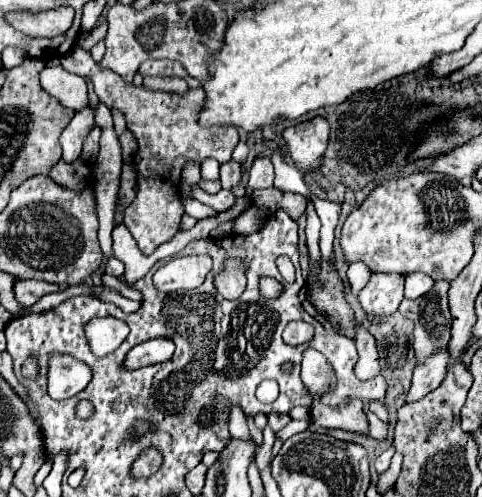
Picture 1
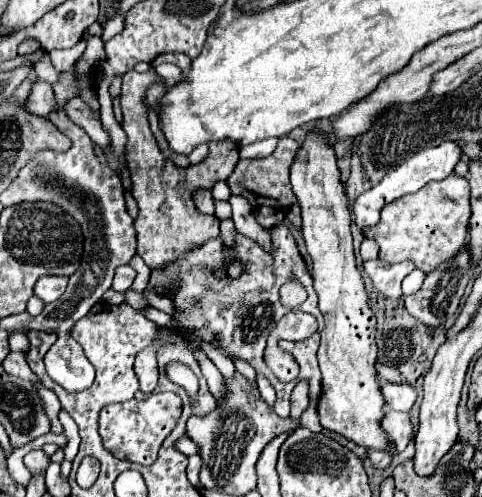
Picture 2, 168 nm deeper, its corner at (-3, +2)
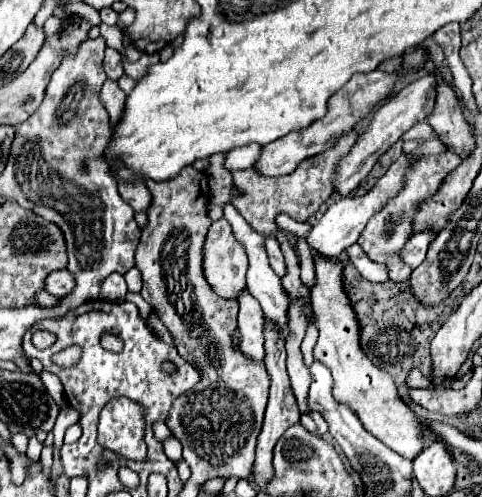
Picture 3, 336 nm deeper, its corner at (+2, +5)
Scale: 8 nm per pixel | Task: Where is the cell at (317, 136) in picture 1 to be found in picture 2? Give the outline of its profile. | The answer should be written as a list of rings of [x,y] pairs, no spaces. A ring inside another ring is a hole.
[[[314,130],[306,136],[290,170],[292,188],[302,206],[302,236],[314,264],[314,290],[326,322],[318,348],[322,372],[318,414],[326,430],[332,430],[368,450],[390,450],[388,434],[380,426],[380,420],[386,414],[386,402],[376,380],[376,316],[368,306],[364,282],[356,268],[350,236],[352,214],[348,214],[348,198],[340,182],[334,148],[324,146],[324,138],[316,142],[318,132],[320,130]]]

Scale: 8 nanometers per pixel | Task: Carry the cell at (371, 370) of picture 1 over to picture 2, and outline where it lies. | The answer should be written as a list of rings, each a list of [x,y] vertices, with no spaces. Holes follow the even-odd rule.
[[[378,364],[378,372],[380,372],[380,378],[382,378],[384,382],[392,382],[392,384],[404,384],[404,382],[406,382],[404,376],[402,376],[398,370],[386,368],[384,364]]]

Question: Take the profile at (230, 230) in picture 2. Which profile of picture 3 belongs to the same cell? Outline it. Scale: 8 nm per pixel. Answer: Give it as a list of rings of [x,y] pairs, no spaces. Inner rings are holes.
[[[245,289],[243,295],[239,295],[239,331],[241,331],[241,343],[239,349],[243,349],[249,359],[255,359],[257,363],[263,363],[263,311],[255,297],[251,297]]]

